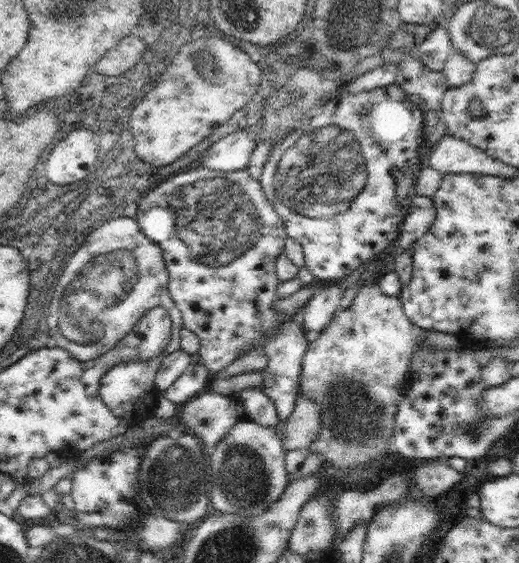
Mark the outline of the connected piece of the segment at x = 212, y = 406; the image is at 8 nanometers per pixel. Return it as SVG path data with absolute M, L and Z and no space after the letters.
M215 391L198 393L189 399L180 409L178 418L183 431L200 438L208 457L235 426L237 419L249 419L236 395L223 396Z

